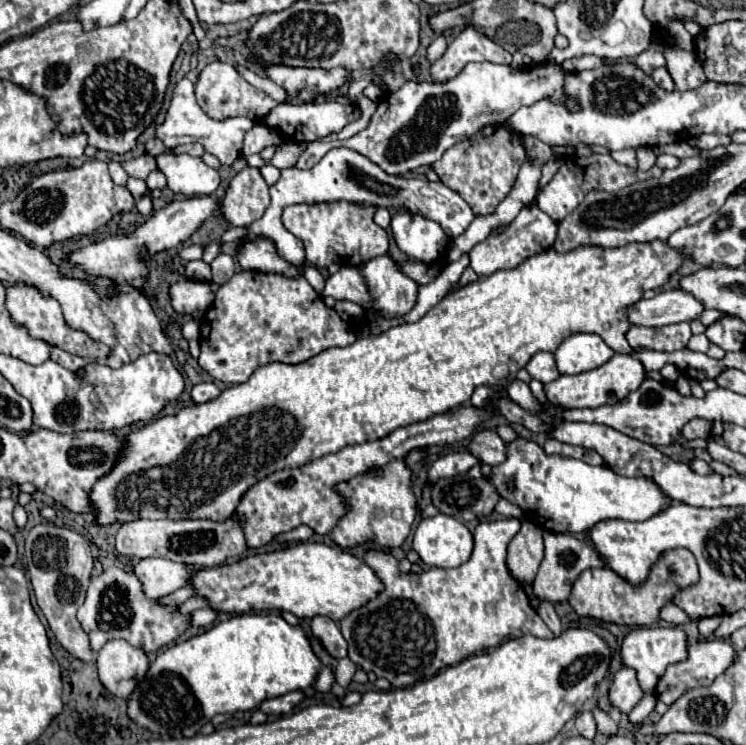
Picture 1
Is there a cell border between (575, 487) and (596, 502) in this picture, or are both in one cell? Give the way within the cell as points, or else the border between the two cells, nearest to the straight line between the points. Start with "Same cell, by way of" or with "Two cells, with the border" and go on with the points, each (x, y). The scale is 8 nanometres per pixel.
Same cell, by way of (578, 479)

